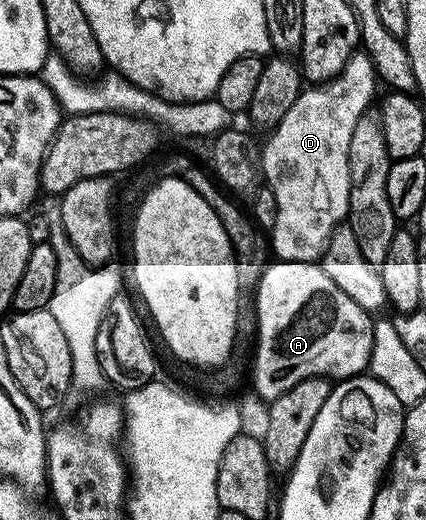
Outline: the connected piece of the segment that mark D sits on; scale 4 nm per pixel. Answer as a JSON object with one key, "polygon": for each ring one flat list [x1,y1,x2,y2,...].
{"polygon":[[356,50,348,58,344,70,334,80,317,86,307,87,292,102,288,114,280,118,275,128,269,129,270,136,260,148,260,172,265,187,272,190,276,200,276,224,269,229,268,244,278,260,288,262,321,261,326,253,330,235,338,229,350,214,350,163,348,162,348,142,352,142,352,130,356,122,367,115,370,103,374,100,376,77,372,58,361,50]]}

